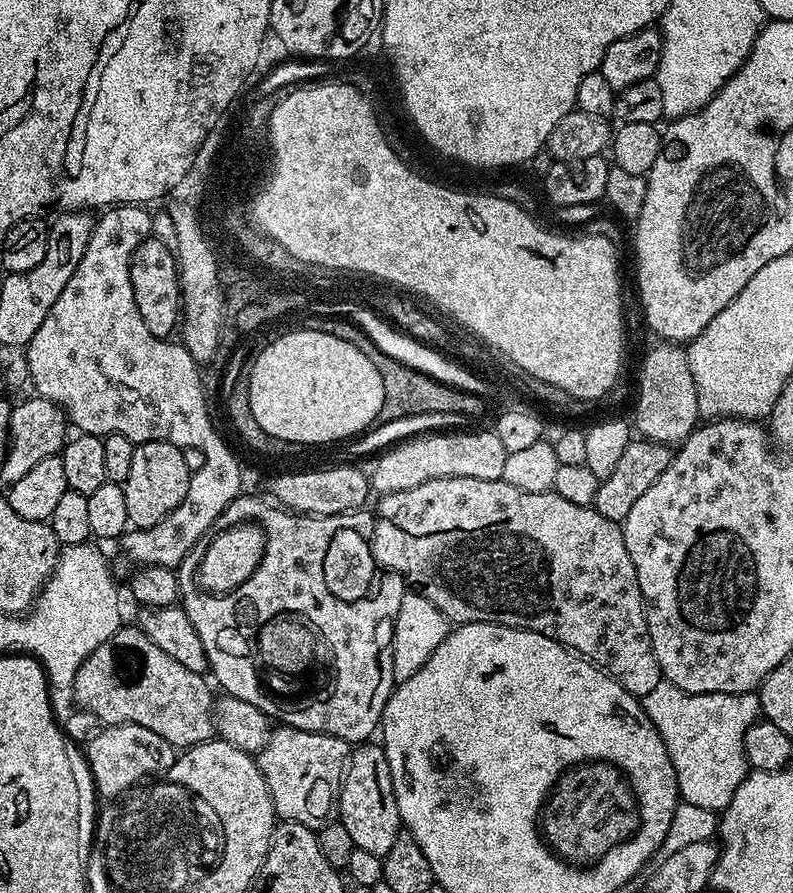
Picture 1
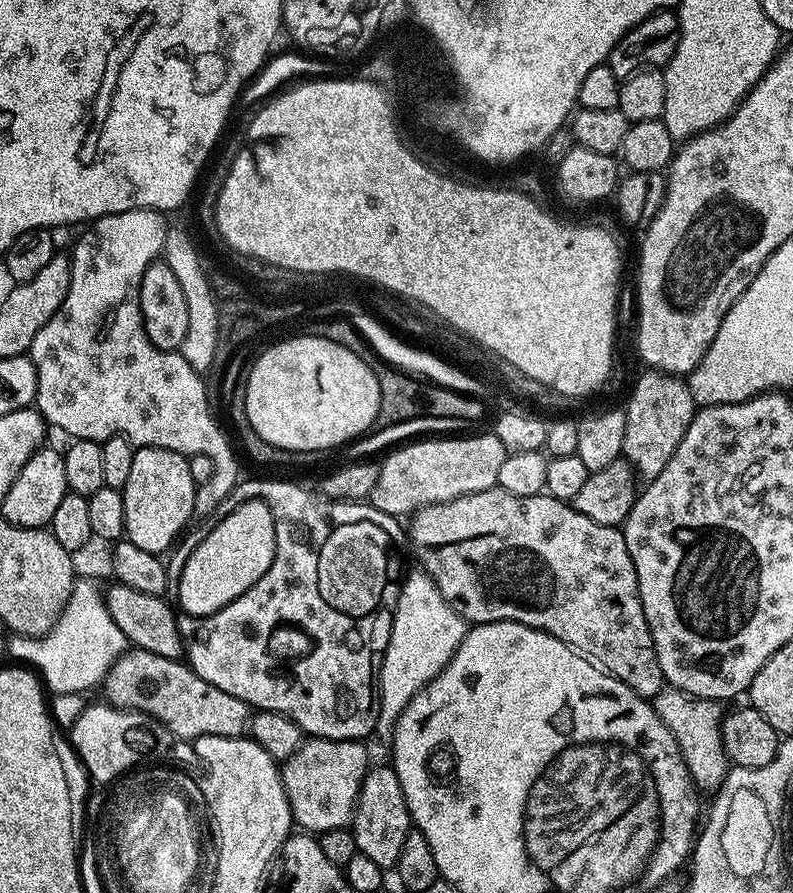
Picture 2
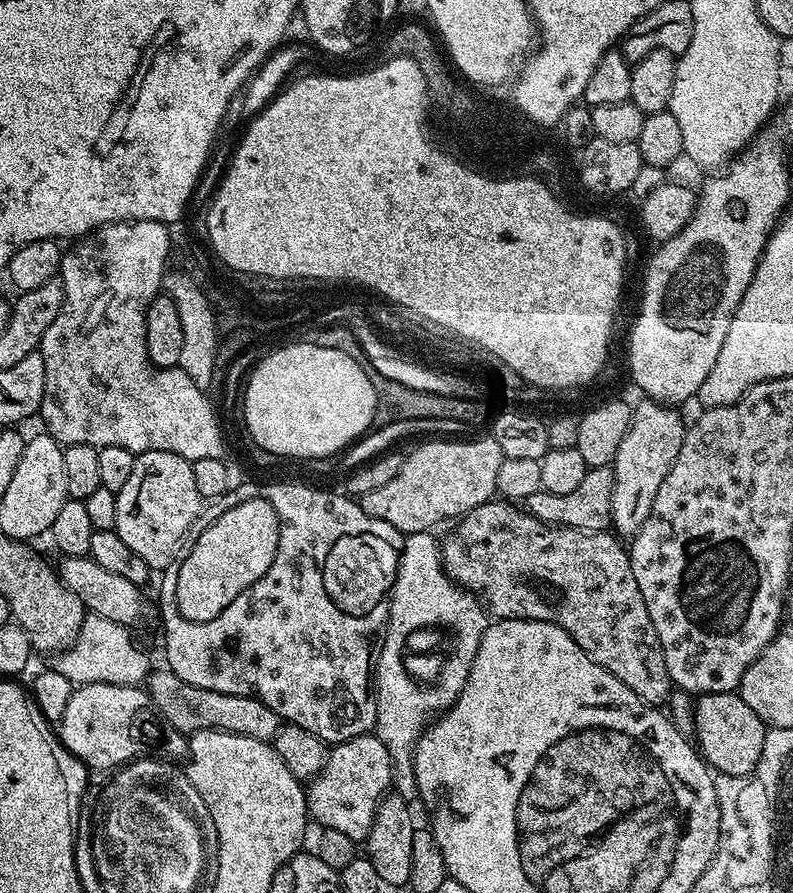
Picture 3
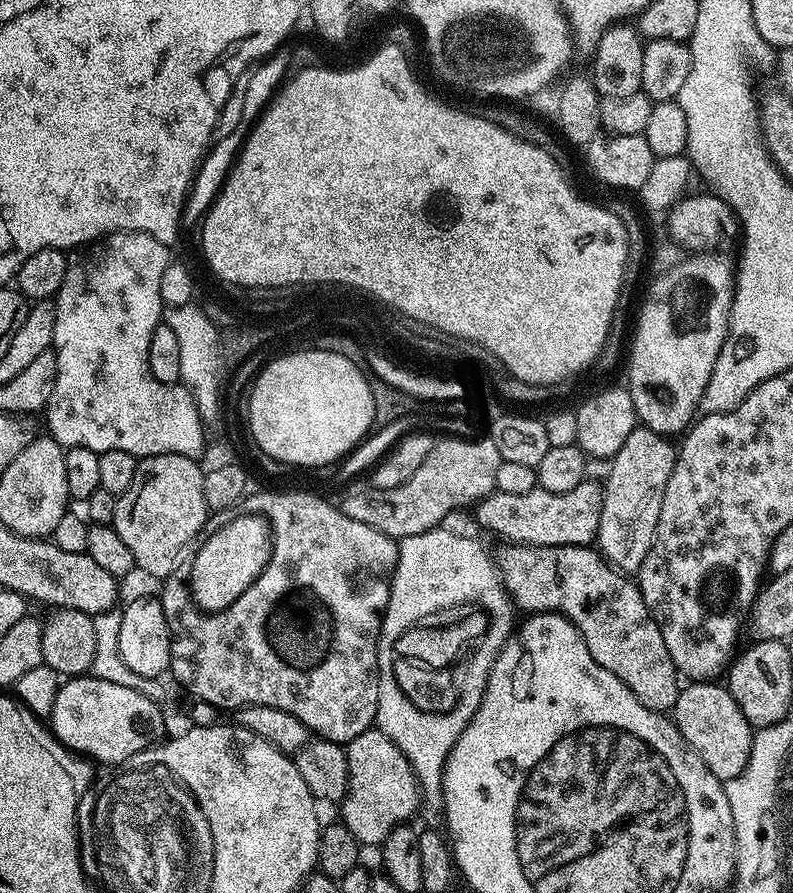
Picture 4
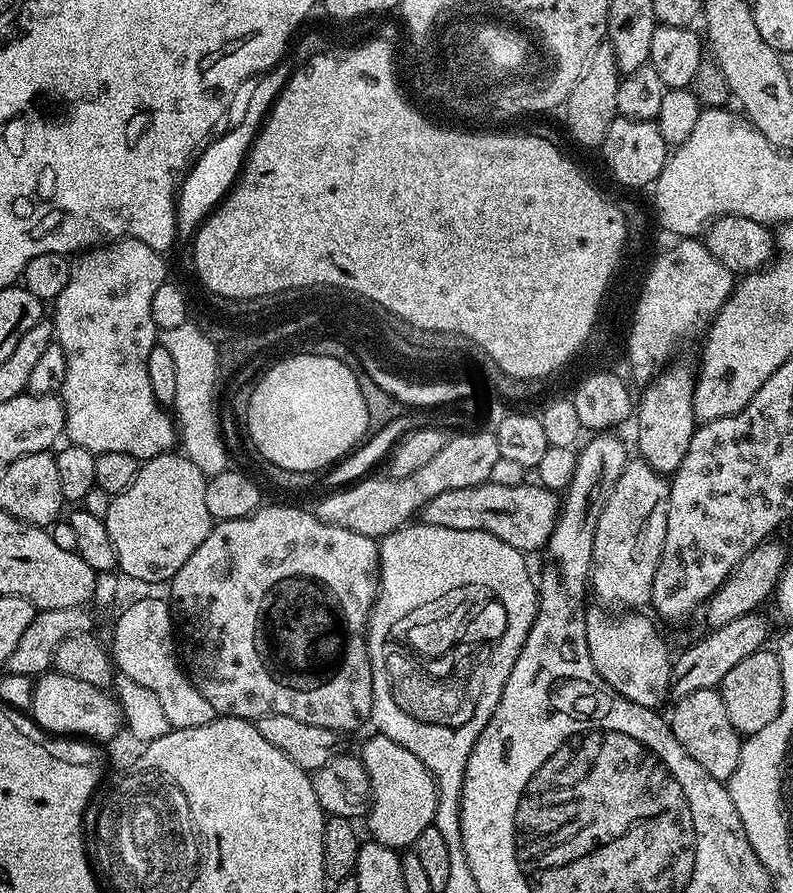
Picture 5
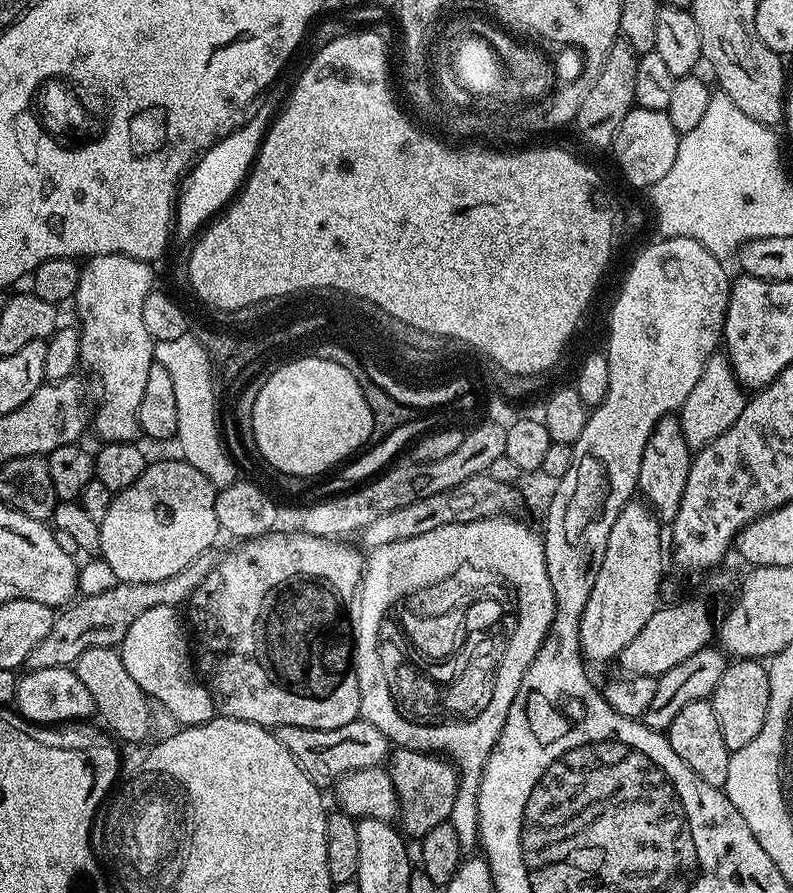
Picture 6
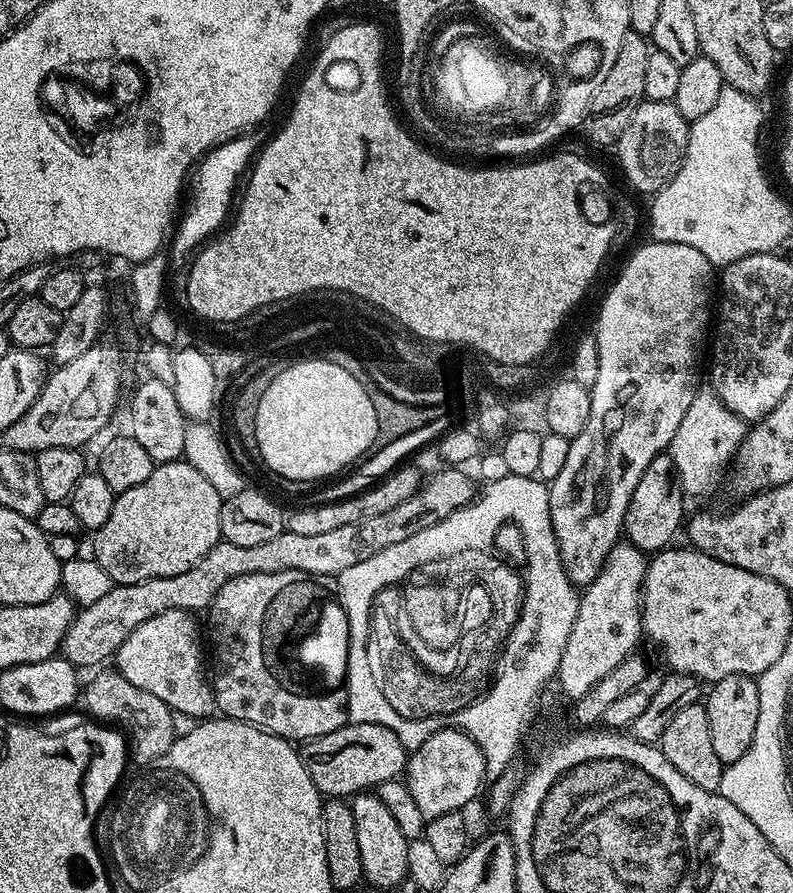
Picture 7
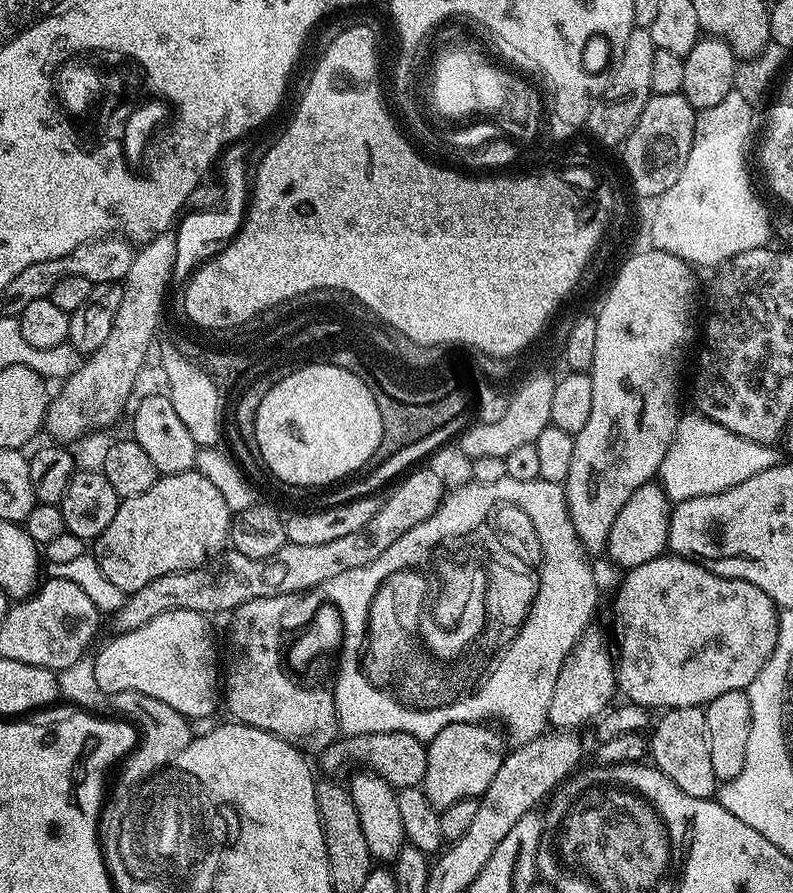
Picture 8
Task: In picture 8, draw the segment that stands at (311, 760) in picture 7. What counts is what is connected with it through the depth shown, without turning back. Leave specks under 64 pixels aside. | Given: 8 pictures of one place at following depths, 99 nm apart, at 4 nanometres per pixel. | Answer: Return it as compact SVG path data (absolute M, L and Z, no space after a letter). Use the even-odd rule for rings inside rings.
M383 732L382 734L362 734L337 738L325 752L319 753L321 773L340 774L353 770L376 772L393 788L414 788L423 785L426 774L428 750L425 741L401 732Z

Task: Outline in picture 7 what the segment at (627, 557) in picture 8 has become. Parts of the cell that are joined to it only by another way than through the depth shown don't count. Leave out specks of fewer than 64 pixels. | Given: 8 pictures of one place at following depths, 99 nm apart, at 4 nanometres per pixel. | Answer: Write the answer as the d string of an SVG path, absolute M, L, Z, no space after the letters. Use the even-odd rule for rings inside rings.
M661 454L646 466L642 474L642 479L638 481L638 486L634 486L634 494L630 506L626 510L624 519L623 535L627 543L633 544L645 554L655 554L671 545L676 536L676 531L681 531L686 520L684 512L684 500L686 493L680 486L680 481L676 474L676 467L671 455Z

